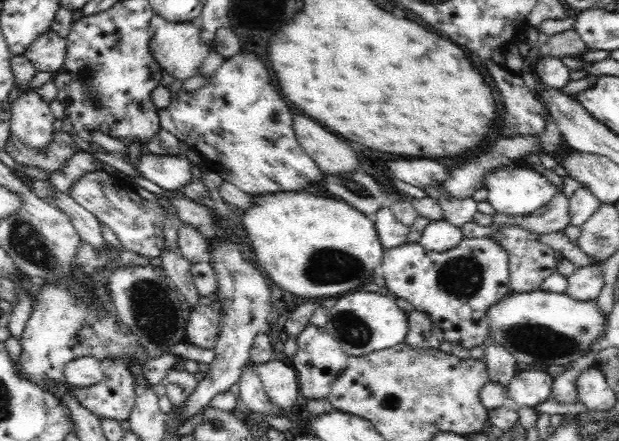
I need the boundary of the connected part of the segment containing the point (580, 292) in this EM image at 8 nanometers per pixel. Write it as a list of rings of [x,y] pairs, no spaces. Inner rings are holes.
[[[590,264],[575,269],[575,272],[567,277],[567,289],[564,294],[573,298],[573,301],[591,301],[602,292],[603,284],[601,269]]]

